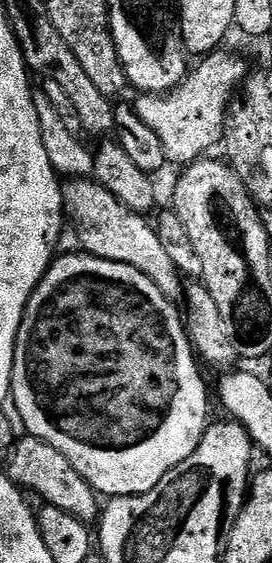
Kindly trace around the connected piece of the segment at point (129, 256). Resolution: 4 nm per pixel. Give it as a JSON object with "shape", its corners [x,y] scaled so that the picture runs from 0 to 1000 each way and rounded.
{"shape":[[[254,316],[235,321],[224,336],[239,353],[239,382],[250,396],[268,398],[283,410],[283,426],[301,433],[309,446],[331,455],[368,462],[404,462],[408,465],[452,465],[467,472],[496,472],[599,522],[618,533],[651,536],[673,526],[673,492],[651,481],[643,465],[614,453],[614,444],[599,444],[599,430],[585,430],[585,416],[559,396],[548,398],[529,382],[482,375],[423,345],[408,345],[375,327],[360,327],[338,316]]]}

